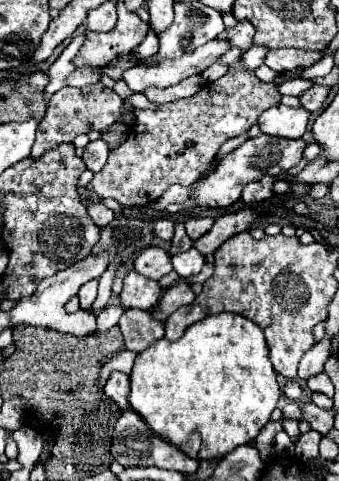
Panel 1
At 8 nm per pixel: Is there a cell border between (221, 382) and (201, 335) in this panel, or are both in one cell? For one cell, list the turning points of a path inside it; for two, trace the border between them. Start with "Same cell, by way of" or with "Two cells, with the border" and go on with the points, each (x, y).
Same cell, by way of (208, 359)

